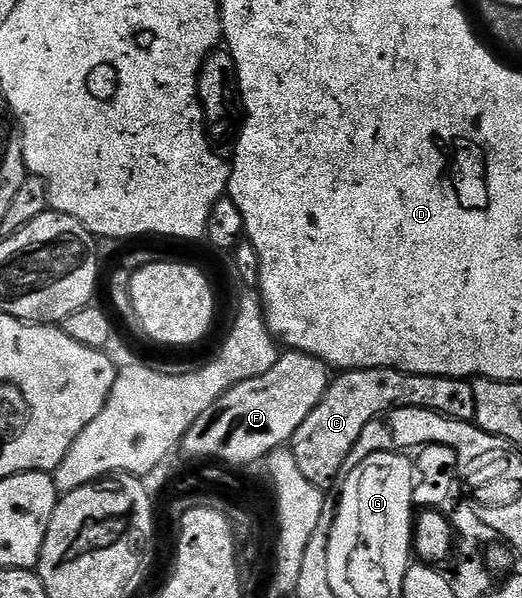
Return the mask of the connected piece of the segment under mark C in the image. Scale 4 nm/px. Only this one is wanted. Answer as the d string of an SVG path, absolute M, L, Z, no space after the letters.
M387 367L343 371L331 382L316 409L312 409L308 417L304 417L300 429L296 429L294 438L288 444L288 450L296 457L300 473L304 473L304 477L308 477L314 487L329 488L329 483L343 474L344 461L348 461L352 445L360 441L364 425L375 422L395 407L428 409L447 415L449 419L468 423L474 417L474 388L465 379L406 375L402 371L393 371Z

